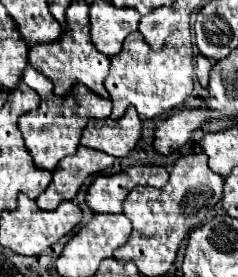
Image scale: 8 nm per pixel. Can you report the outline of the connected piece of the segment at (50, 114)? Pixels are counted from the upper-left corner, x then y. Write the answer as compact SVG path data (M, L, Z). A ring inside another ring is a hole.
M76 86L74 94L68 96L66 100L62 98L60 106L44 106L38 108L34 112L22 114L18 118L18 128L24 136L26 142L26 150L30 152L30 156L34 158L34 164L42 170L56 170L56 164L64 158L70 156L72 152L76 152L78 144L80 144L80 132L84 130L84 124L88 124L88 120L92 118L108 118L112 114L112 104L110 100L104 100L100 96L96 96L94 92L90 92L84 86ZM48 138L48 140L46 140ZM36 144L48 144L46 146L36 146Z

